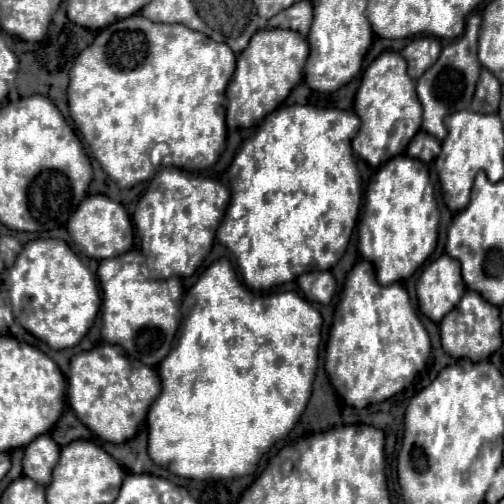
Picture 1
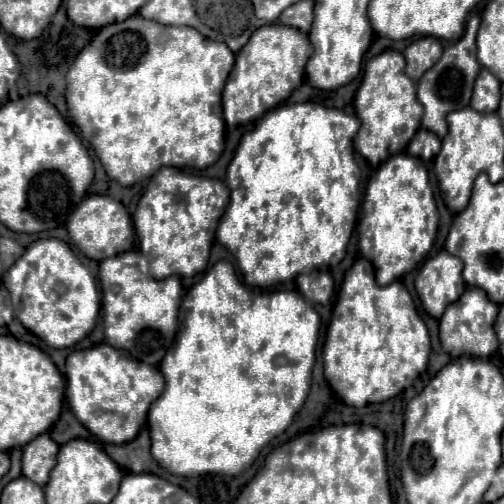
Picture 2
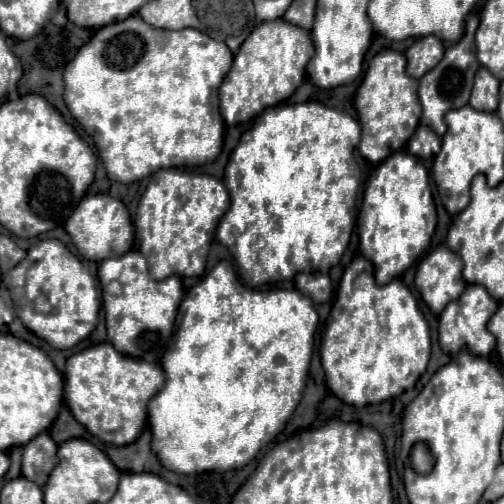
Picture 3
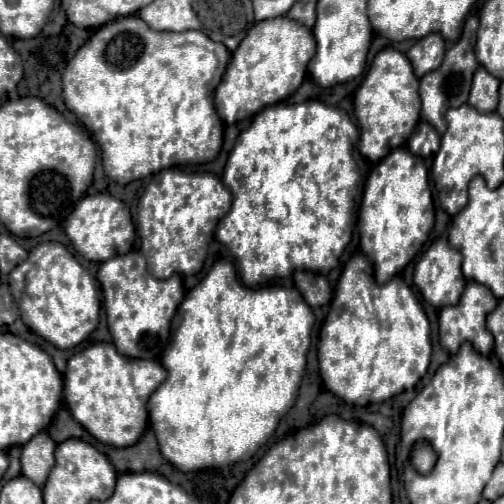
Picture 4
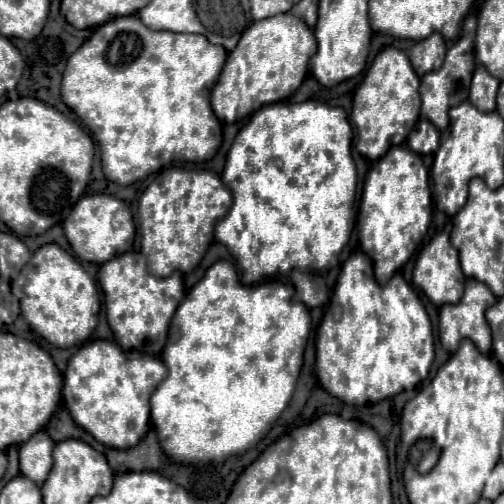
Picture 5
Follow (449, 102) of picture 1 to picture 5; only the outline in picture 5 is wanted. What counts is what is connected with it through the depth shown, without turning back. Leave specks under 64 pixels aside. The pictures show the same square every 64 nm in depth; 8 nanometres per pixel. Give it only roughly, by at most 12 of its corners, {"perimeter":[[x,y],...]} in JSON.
{"perimeter":[[476,16],[464,20],[462,36],[442,68],[420,82],[420,119],[440,132],[448,110],[468,100],[476,68]]}

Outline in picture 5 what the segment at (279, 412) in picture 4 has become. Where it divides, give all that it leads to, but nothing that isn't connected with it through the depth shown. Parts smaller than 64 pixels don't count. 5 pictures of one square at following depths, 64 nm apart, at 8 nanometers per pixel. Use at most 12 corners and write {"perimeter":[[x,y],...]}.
{"perimeter":[[212,264],[150,397],[162,450],[222,464],[292,400],[310,310]]}

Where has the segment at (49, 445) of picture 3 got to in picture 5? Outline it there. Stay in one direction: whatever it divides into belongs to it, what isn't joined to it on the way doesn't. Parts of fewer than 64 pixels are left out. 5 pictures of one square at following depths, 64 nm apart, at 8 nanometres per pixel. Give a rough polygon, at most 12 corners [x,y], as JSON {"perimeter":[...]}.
{"perimeter":[[44,430],[20,446],[20,472],[38,486],[52,468]]}

